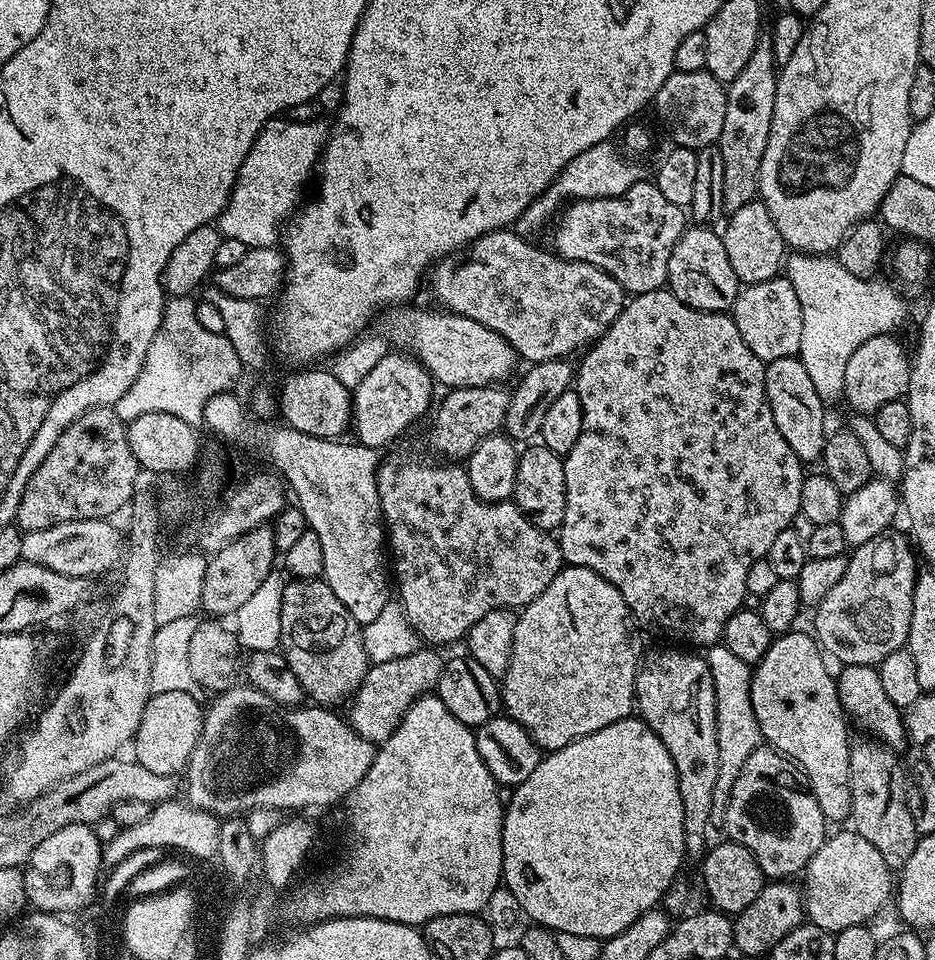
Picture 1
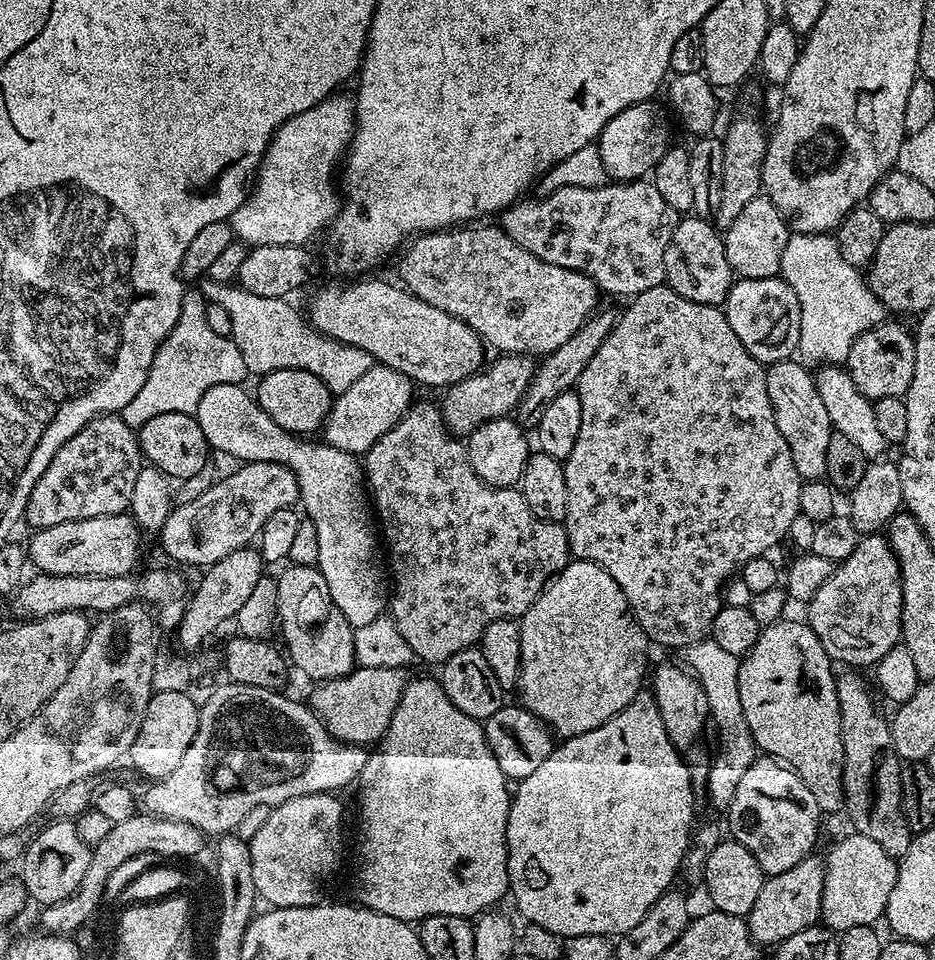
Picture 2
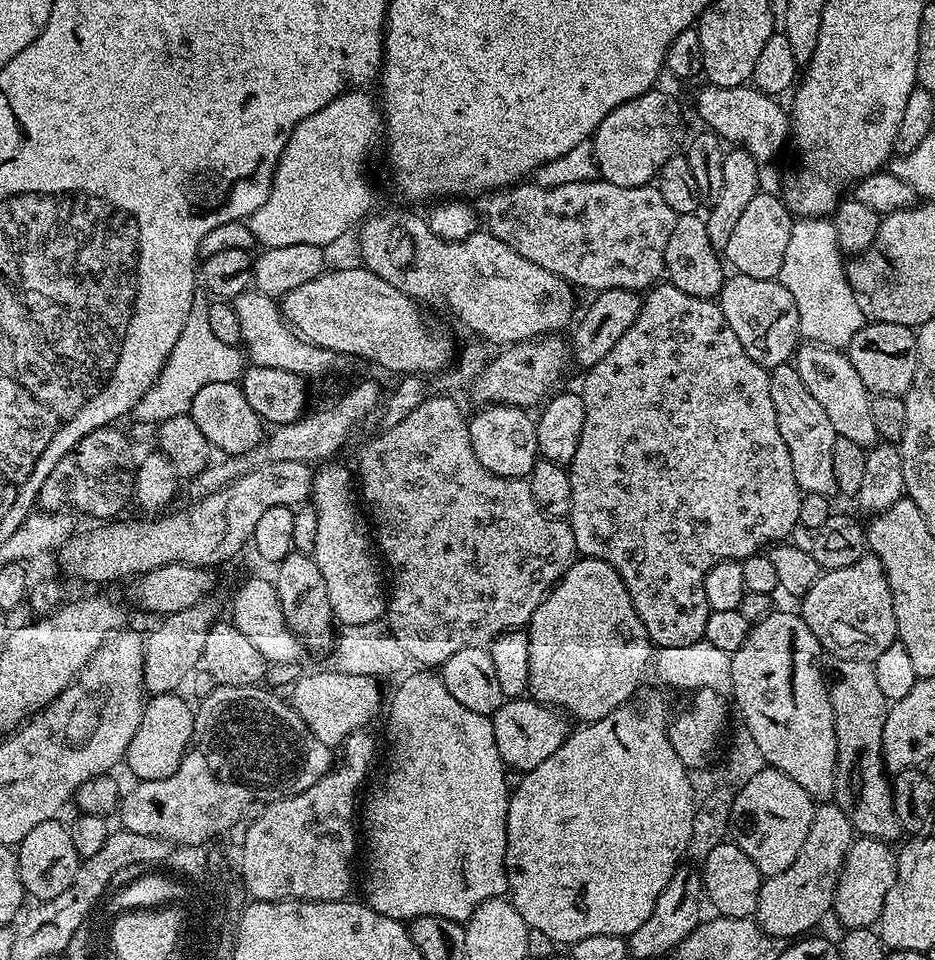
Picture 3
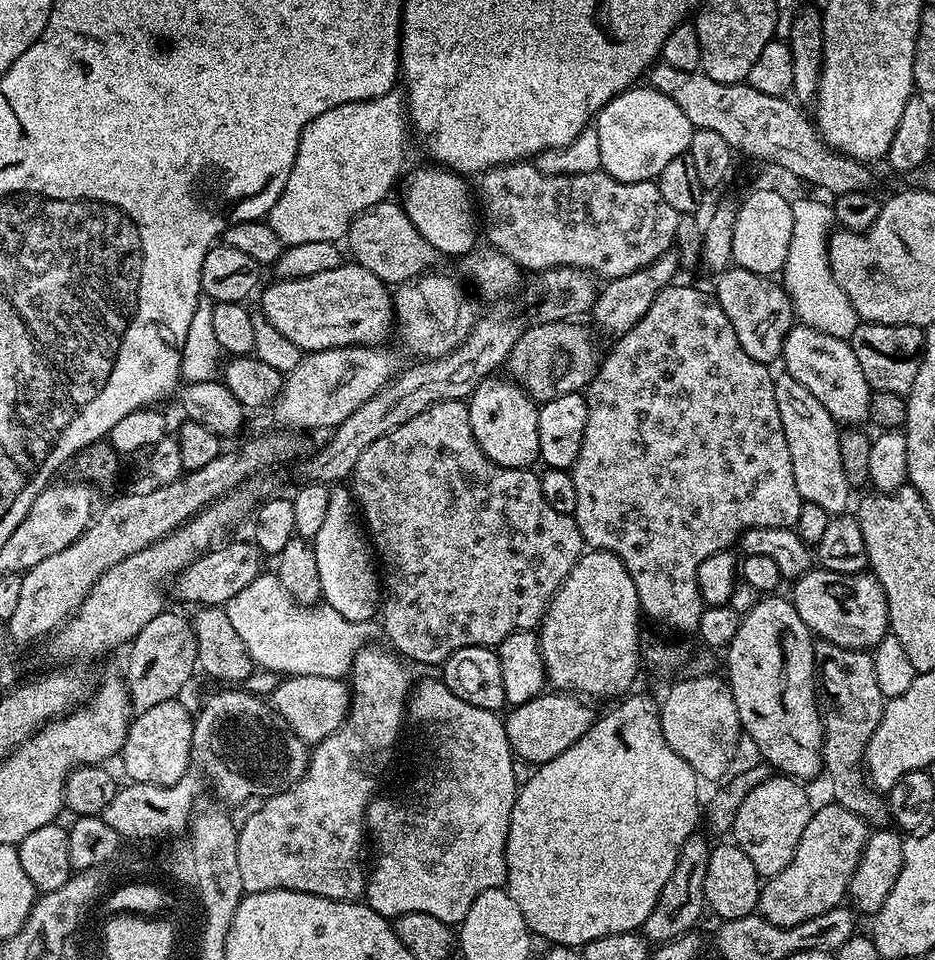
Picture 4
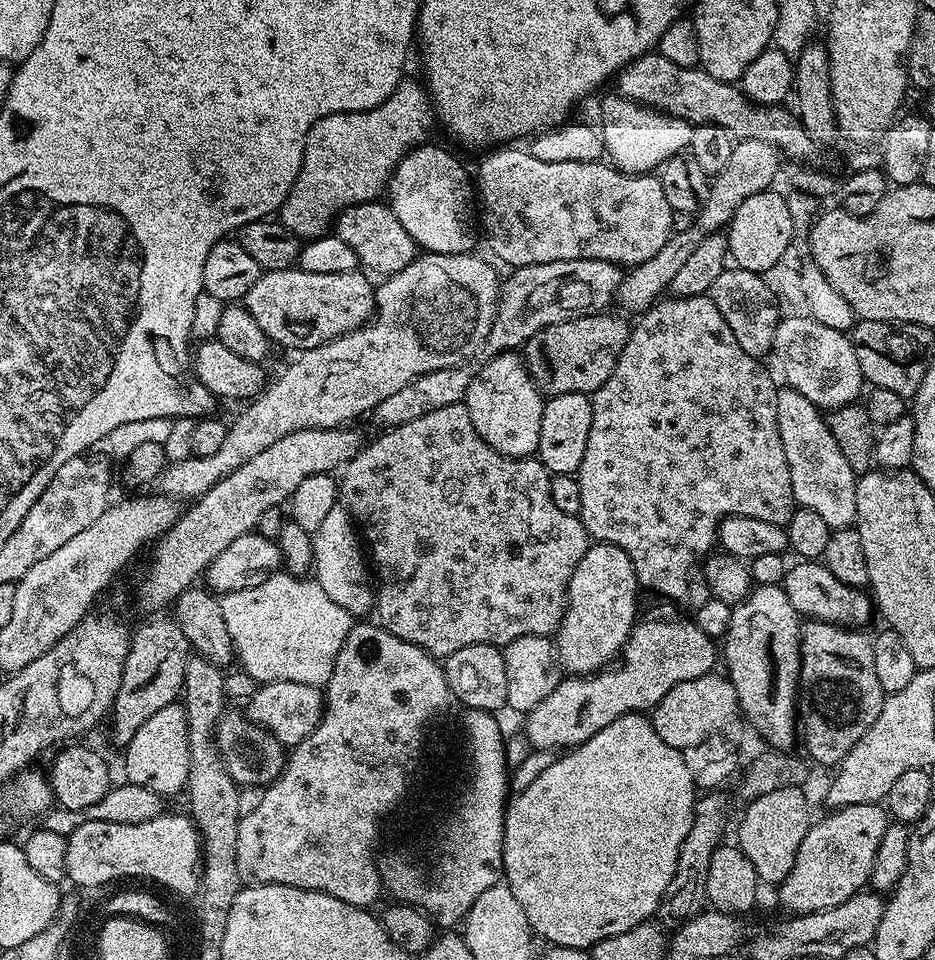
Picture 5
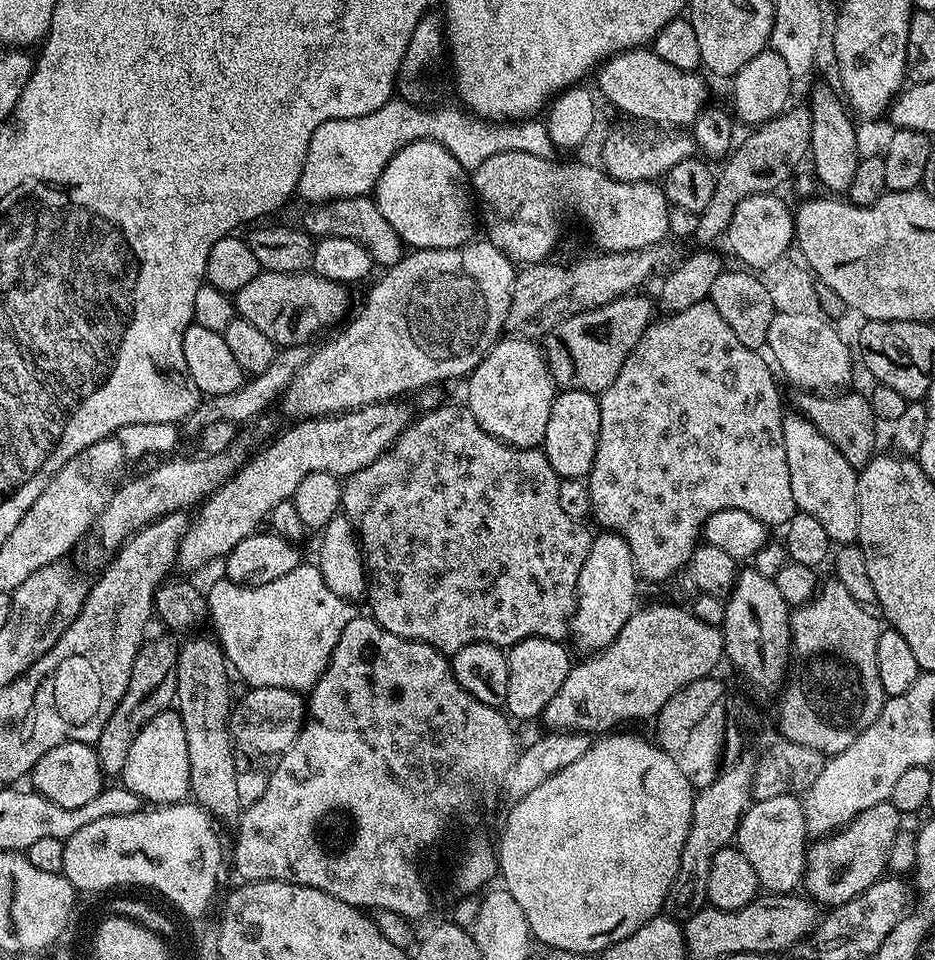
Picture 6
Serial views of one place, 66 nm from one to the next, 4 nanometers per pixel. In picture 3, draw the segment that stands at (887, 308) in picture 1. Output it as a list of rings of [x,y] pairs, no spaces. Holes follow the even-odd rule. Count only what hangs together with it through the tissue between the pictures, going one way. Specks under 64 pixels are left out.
[[[801,217],[791,228],[782,268],[777,279],[794,296],[799,316],[799,333],[811,343],[845,349],[866,323],[859,297],[849,284],[844,253],[831,219]]]

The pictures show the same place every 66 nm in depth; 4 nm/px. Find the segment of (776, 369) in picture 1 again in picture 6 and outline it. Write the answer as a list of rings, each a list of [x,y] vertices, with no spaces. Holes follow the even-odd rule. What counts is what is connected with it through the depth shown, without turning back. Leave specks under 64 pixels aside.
[[[785,415],[782,438],[786,442],[786,466],[790,466],[790,490],[794,490],[794,502],[797,509],[818,518],[826,534],[837,545],[853,543],[858,537],[857,469],[852,468],[850,462],[846,462],[846,458],[842,458],[842,454],[832,445],[830,438],[821,434],[818,426],[814,426],[807,415]]]

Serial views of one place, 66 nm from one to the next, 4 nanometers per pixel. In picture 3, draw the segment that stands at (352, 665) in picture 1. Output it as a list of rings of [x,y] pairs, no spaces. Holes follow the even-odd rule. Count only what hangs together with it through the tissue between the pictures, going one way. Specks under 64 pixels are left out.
[[[291,551],[287,557],[275,565],[274,583],[276,593],[282,606],[282,614],[298,637],[301,645],[312,652],[320,652],[323,648],[331,649],[334,644],[334,617],[330,598],[326,594],[326,581],[322,579],[322,570],[318,570],[315,555],[307,552]]]

